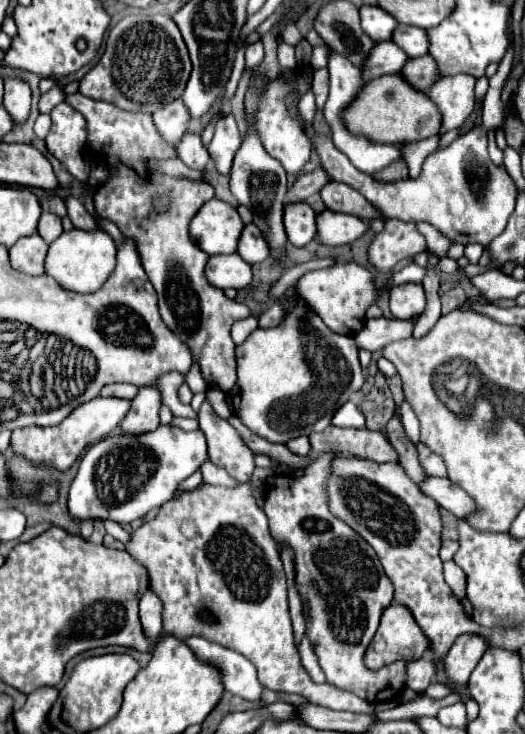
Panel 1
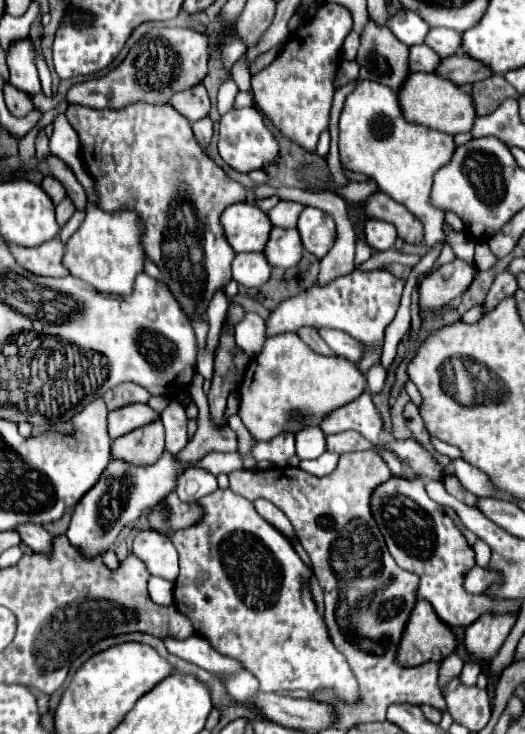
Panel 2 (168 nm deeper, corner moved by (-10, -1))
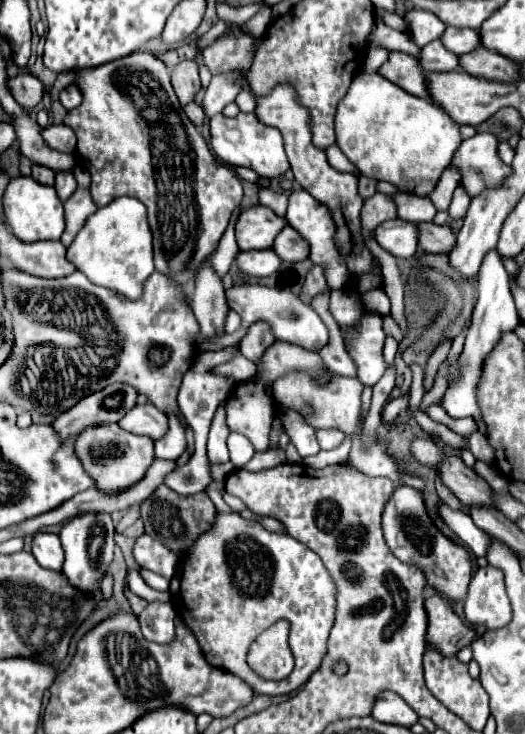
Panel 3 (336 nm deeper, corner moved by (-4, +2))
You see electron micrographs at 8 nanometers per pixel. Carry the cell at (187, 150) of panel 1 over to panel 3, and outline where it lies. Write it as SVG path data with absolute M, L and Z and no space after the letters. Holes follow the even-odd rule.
M189 104L189 106L185 106L185 114L189 116L189 120L191 120L197 128L201 128L201 126L203 126L205 112L203 112L203 108L201 108L199 104Z

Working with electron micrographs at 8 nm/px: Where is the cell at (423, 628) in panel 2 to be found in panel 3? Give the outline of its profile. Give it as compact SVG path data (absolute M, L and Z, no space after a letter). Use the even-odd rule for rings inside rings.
M439 594L427 596L425 598L425 612L429 616L429 624L427 624L427 646L431 644L439 654L443 656L455 656L463 646L469 646L475 640L475 630L469 628L469 624L465 624L451 608L451 604L441 598Z

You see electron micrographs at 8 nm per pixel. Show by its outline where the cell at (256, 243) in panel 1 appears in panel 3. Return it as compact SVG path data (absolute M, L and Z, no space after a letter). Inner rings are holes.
M283 228L279 236L275 238L273 250L277 256L281 256L283 262L301 262L309 256L309 246L305 240L301 240L301 234L297 234L293 228Z

